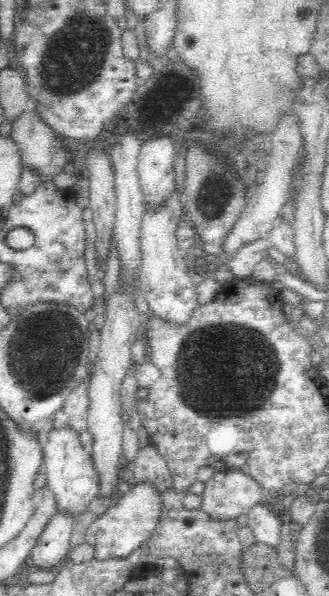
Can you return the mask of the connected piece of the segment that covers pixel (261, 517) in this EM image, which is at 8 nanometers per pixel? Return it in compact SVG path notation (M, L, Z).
M265 501L259 502L245 514L246 525L252 530L256 542L276 549L281 541L280 523L269 510Z

